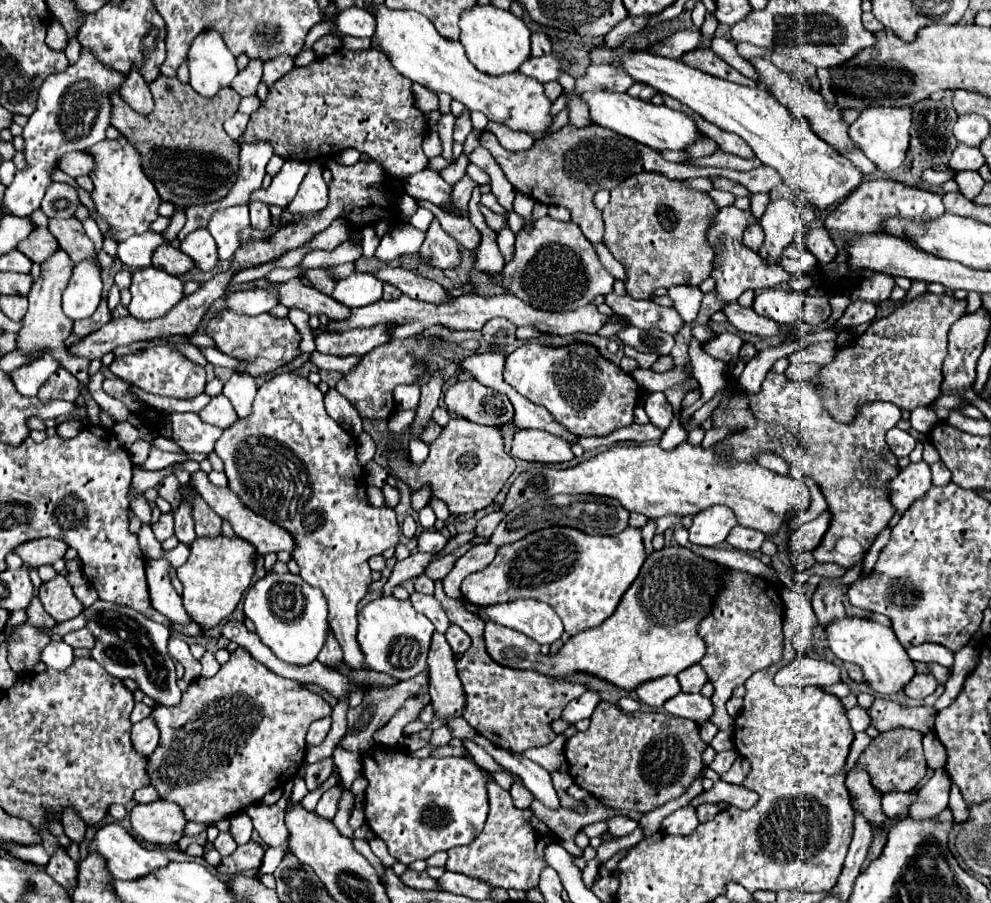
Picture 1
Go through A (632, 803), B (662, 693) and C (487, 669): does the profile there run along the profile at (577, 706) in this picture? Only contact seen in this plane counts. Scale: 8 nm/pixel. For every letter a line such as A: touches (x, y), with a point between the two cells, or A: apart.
A: touches (594, 709)
B: apart
C: touches (570, 701)

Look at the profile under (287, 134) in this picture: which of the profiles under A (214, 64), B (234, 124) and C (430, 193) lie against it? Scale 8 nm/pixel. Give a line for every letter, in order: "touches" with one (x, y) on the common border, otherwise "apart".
A: apart
B: touches (246, 127)
C: touches (414, 173)

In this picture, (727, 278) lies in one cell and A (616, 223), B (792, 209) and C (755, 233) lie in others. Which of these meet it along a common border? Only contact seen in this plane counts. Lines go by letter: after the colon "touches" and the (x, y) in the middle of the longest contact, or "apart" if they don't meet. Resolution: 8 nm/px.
A: touches (708, 242)
B: touches (765, 259)
C: touches (742, 238)

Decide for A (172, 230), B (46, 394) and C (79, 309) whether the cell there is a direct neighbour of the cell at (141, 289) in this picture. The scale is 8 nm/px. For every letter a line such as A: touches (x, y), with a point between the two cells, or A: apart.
A: apart
B: apart
C: apart

